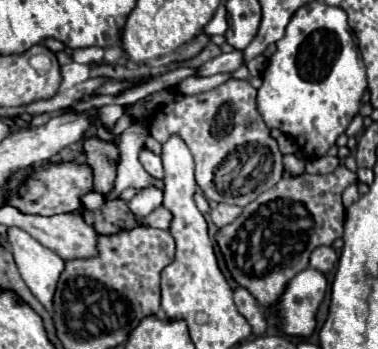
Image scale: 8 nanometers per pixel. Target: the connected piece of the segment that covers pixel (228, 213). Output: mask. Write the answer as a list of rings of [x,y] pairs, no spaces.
[[[215,204],[213,210],[211,210],[211,220],[213,220],[219,228],[223,228],[223,226],[231,224],[233,220],[237,220],[237,218],[241,216],[241,212],[243,212],[243,208],[233,206],[233,204]]]

